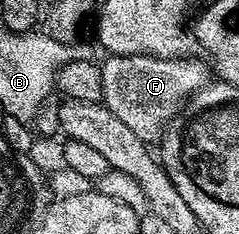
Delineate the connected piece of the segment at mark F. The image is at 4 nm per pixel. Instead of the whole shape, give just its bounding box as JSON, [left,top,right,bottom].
[100,55,210,145]

